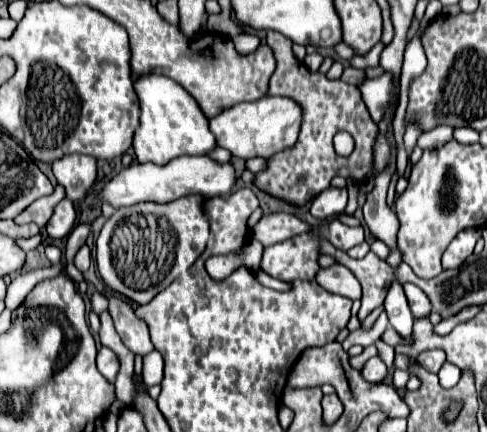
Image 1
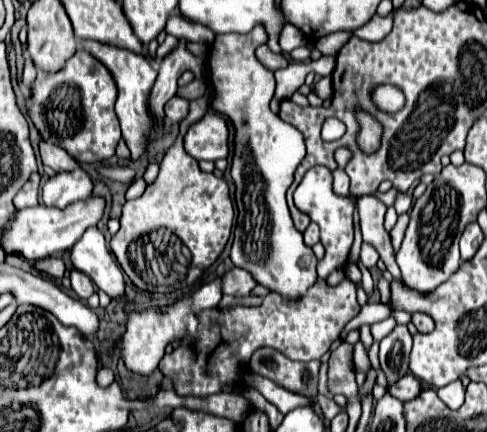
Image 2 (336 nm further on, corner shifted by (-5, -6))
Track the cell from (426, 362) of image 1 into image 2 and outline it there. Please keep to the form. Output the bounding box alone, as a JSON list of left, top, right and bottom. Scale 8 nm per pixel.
[438,380,466,410]

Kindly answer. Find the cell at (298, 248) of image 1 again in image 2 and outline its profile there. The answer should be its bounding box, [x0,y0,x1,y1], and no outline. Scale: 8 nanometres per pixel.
[222,268,256,296]

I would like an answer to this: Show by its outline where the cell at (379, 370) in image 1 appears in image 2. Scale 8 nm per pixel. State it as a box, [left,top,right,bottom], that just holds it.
[392,374,424,402]

